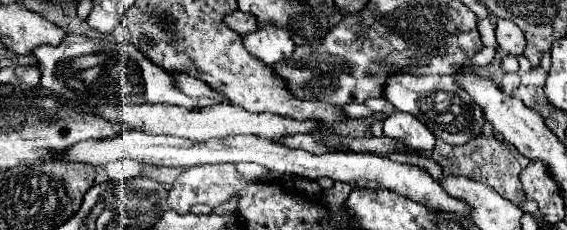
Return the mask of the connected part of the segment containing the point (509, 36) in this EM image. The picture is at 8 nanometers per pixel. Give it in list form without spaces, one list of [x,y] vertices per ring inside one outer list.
[[[508,19],[496,21],[496,41],[498,41],[498,47],[510,55],[522,55],[526,47],[526,39],[522,31]]]

